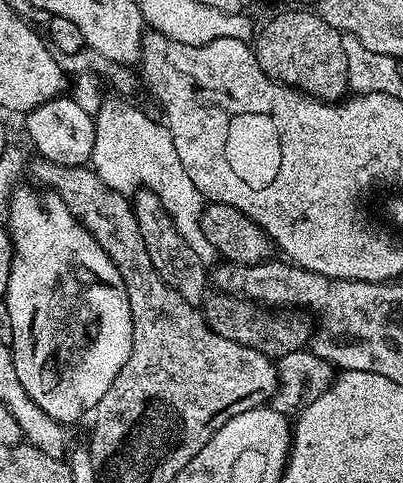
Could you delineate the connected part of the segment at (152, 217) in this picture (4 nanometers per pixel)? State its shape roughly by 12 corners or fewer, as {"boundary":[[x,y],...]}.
{"boundary":[[139,188],[136,230],[156,274],[190,304],[208,296],[207,265],[164,202]]}

